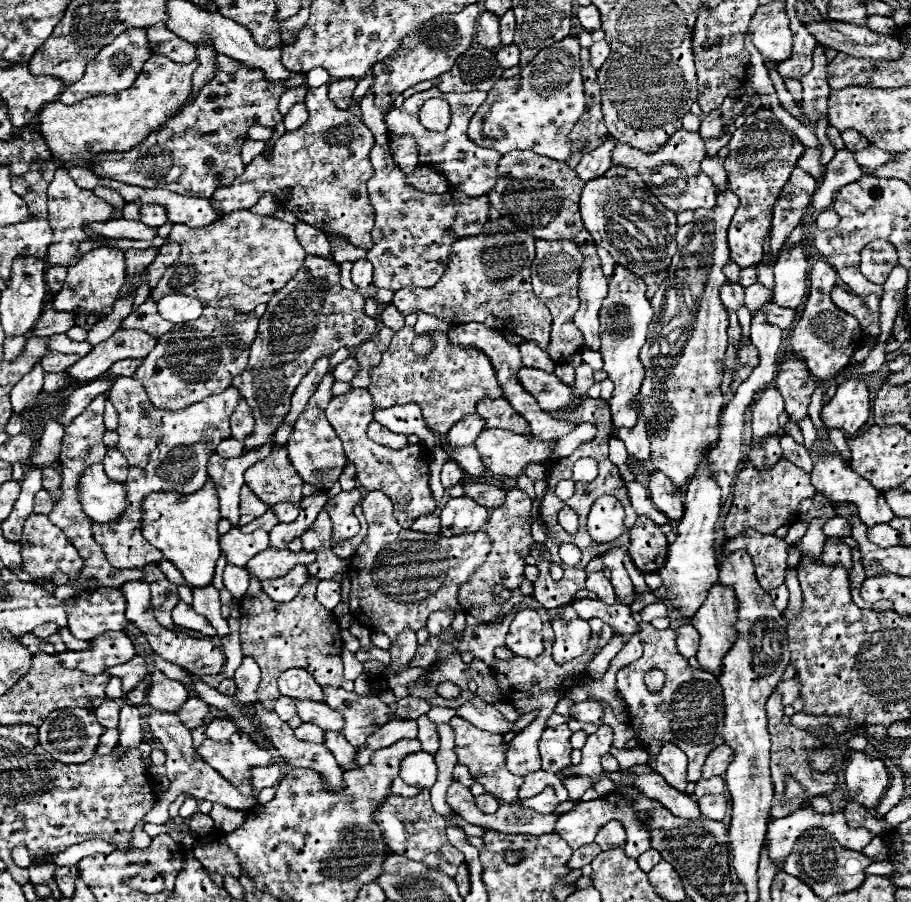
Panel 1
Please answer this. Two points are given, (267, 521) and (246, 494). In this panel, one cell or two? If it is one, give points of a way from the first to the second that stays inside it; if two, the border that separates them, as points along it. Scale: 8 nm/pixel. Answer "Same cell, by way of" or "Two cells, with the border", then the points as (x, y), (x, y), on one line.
Two cells, with the border (239, 526), (247, 525), (248, 523), (251, 523), (254, 519), (261, 517), (266, 511), (268, 511), (269, 508)

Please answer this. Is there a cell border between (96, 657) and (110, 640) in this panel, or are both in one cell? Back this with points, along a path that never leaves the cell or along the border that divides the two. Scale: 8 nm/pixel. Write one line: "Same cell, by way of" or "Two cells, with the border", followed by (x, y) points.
Same cell, by way of (102, 648)

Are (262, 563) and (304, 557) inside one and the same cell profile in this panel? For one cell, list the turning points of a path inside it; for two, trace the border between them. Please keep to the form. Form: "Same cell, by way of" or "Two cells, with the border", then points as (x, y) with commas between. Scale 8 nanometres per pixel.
Same cell, by way of (283, 557)

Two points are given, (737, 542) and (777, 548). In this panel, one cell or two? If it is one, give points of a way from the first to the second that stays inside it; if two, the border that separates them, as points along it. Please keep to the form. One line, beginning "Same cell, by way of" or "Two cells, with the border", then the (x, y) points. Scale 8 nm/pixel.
Same cell, by way of (774, 543)

